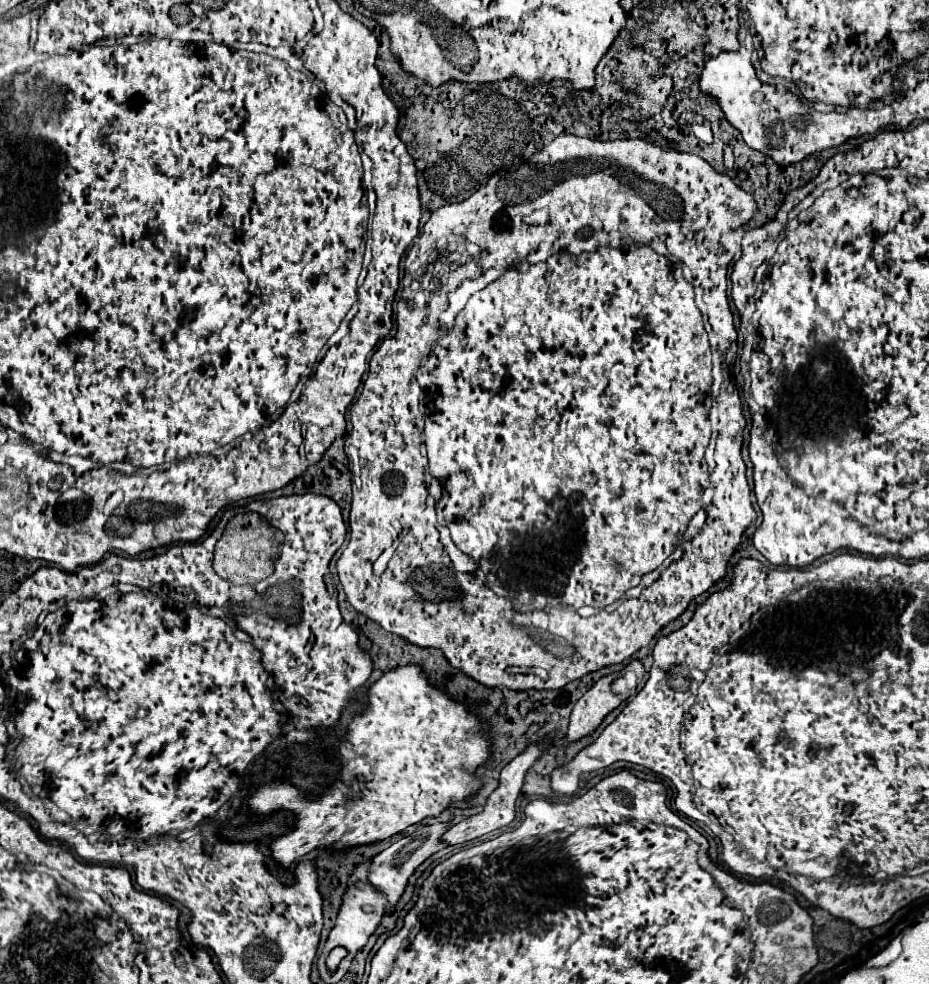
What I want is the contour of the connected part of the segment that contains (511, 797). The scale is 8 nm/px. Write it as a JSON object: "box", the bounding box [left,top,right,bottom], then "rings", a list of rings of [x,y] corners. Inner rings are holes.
{"box":[443,739,547,845],"rings":[[[541,739],[539,743],[529,745],[519,757],[515,757],[511,763],[507,763],[507,765],[503,767],[503,771],[501,771],[499,787],[489,795],[483,813],[473,815],[473,817],[469,817],[469,819],[465,819],[465,821],[453,825],[451,829],[447,829],[443,841],[445,841],[447,845],[463,845],[463,843],[467,843],[467,841],[479,839],[479,837],[483,837],[483,835],[487,835],[487,833],[491,833],[491,831],[495,831],[495,829],[501,829],[501,827],[509,825],[509,823],[515,819],[515,799],[517,799],[517,795],[519,795],[519,791],[521,791],[521,787],[523,787],[525,773],[527,773],[527,769],[539,759],[539,755],[543,753],[545,743],[547,743],[547,739]]]}

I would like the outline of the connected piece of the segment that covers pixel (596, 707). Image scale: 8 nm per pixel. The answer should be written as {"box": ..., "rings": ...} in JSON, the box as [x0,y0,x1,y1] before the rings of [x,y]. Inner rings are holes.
{"box":[567,675,627,743],"rings":[[[609,675],[601,681],[597,681],[573,707],[571,721],[567,727],[567,741],[575,743],[583,737],[589,737],[595,733],[595,729],[603,723],[603,719],[617,709],[627,695],[617,695],[611,691],[611,683],[617,675]]]}

